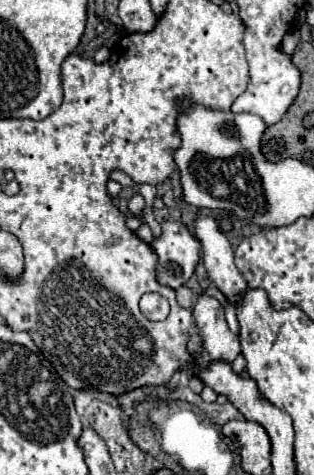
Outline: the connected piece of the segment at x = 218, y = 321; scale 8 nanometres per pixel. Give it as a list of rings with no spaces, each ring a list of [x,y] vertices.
[[[201,294],[193,306],[195,324],[201,328],[205,354],[197,356],[199,364],[209,364],[215,360],[233,362],[241,352],[241,344],[237,336],[227,328],[223,306],[217,298]]]

